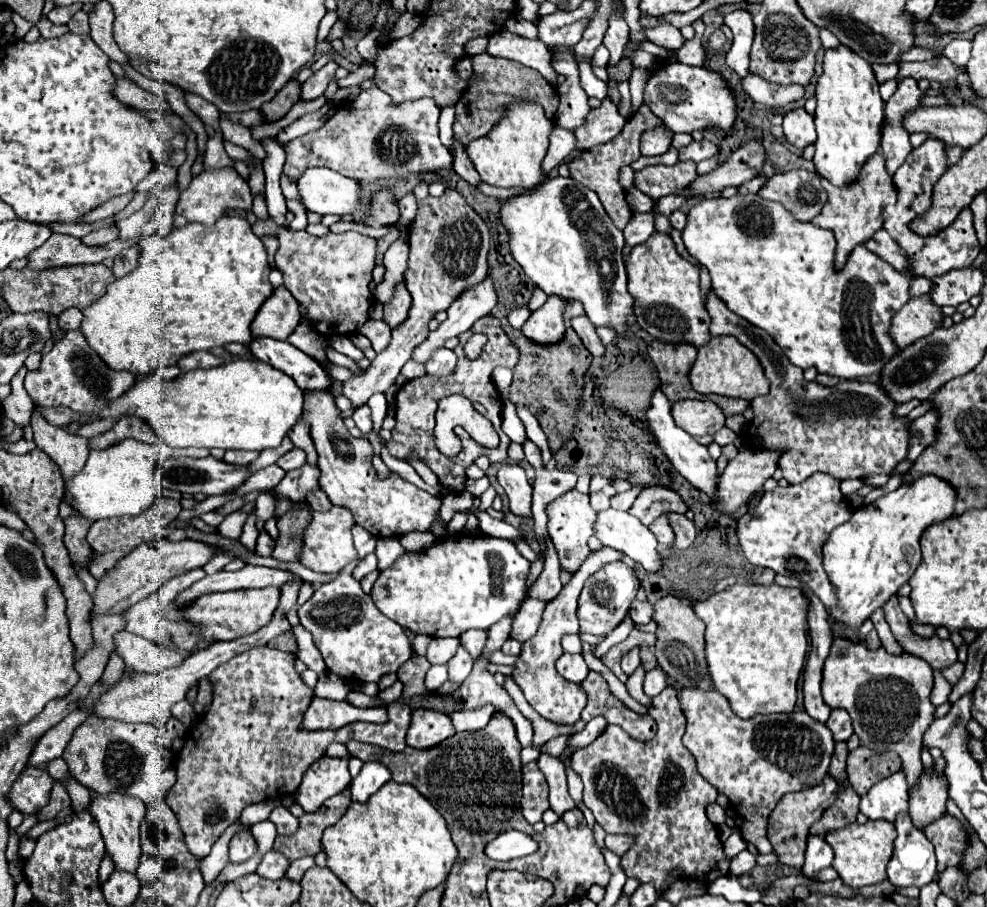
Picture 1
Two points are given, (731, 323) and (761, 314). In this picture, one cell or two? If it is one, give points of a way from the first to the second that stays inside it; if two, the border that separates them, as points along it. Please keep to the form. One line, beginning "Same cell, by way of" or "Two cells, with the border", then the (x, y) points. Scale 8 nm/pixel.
Two cells, with the border (711, 290), (720, 301), (724, 302), (725, 308), (731, 309), (732, 313), (737, 313), (748, 323), (768, 333), (782, 348), (784, 355), (790, 361)

